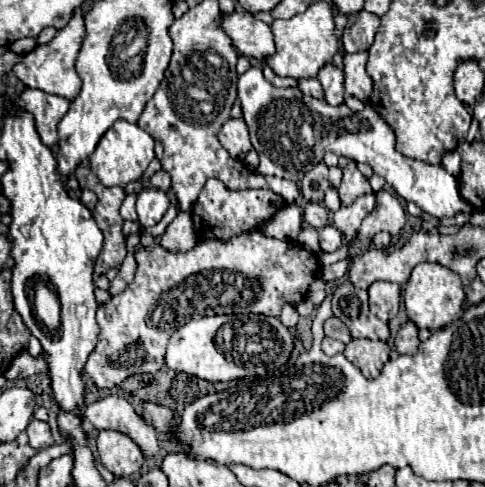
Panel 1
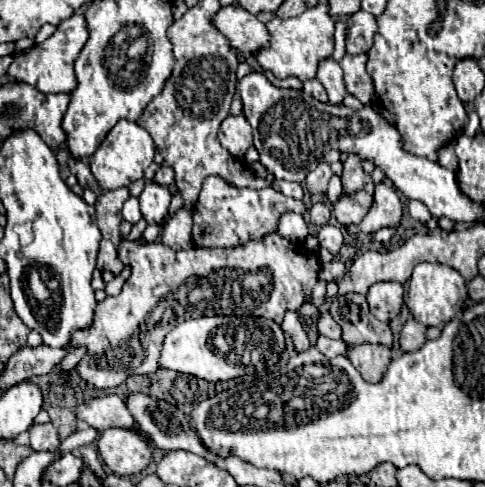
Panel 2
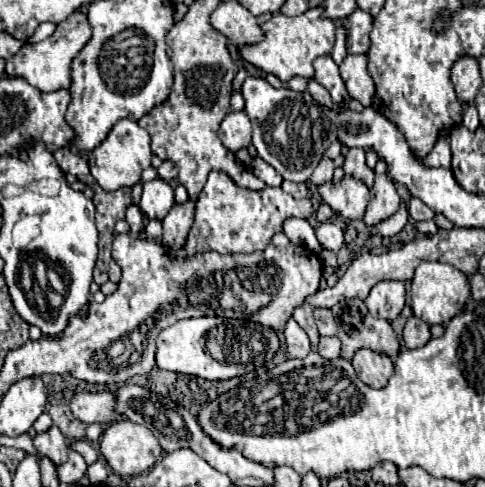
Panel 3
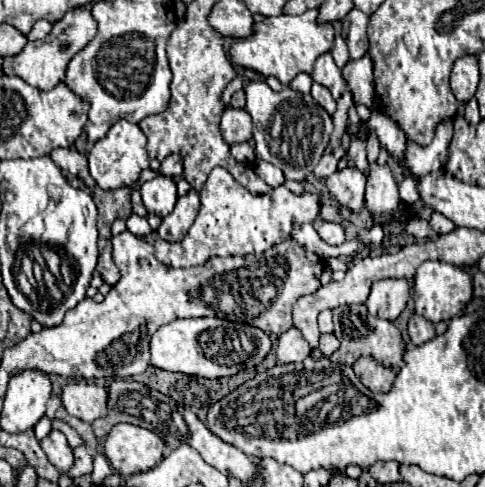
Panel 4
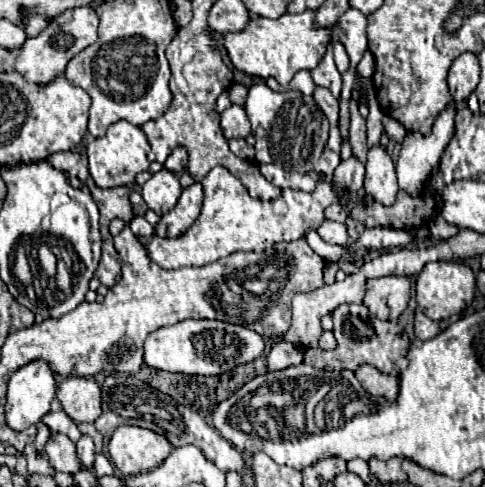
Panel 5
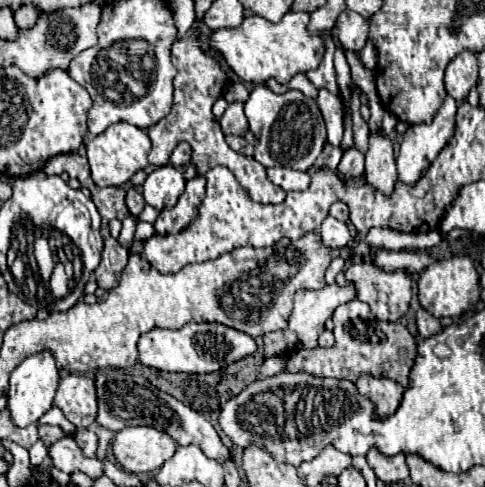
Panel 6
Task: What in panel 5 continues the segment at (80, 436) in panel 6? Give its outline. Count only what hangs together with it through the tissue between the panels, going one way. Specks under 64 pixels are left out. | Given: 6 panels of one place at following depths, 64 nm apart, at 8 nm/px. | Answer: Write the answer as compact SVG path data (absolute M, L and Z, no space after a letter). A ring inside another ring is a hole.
M82 436L76 444L76 452L78 452L80 464L84 468L92 468L92 464L94 464L94 442L92 442L92 438Z

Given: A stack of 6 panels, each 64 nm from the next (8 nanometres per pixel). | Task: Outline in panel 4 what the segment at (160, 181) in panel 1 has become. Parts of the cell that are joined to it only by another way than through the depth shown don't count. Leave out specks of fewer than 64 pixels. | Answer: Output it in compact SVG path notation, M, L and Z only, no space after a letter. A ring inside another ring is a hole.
M176 154L168 156L168 158L162 162L162 166L160 166L160 174L170 176L170 178L182 176L182 162L180 162L180 156L176 156Z

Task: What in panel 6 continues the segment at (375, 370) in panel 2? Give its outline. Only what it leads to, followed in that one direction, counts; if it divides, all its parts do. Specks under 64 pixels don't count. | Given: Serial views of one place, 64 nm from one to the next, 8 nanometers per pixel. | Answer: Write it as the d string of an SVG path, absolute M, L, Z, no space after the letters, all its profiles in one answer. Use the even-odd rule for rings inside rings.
M360 374L356 380L356 386L360 388L360 394L370 398L376 404L376 414L378 416L388 416L392 414L402 400L404 388L390 378L376 378L370 374Z

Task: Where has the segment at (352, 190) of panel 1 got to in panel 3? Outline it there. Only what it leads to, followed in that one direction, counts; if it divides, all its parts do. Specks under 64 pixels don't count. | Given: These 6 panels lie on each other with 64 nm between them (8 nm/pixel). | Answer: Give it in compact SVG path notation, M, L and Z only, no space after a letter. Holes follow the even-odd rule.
M360 148L348 150L346 160L344 160L344 174L352 176L356 180L362 180L368 188L372 188L372 184L374 184L374 172L366 166L364 152Z

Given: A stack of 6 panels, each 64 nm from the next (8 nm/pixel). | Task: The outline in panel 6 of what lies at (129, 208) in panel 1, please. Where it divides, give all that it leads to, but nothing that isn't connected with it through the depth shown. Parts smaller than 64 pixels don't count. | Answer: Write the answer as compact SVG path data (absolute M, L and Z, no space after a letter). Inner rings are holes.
M138 220L136 232L134 232L134 240L142 242L142 240L148 240L152 234L154 234L154 226L148 224L148 222L140 222L140 220Z

